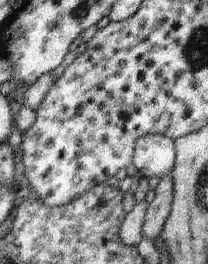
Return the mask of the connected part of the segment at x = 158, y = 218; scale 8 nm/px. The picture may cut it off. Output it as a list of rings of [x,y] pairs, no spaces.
[[[172,170],[169,174],[160,177],[160,182],[156,186],[156,196],[150,202],[144,220],[142,233],[144,238],[155,240],[161,235],[163,226],[171,212],[171,203],[173,200]]]

